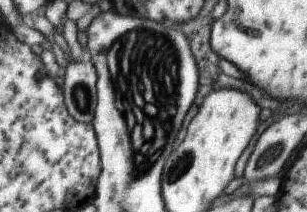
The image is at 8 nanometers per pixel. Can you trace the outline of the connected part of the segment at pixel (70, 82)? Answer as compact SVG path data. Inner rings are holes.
M89 60L71 61L66 68L62 93L69 114L90 124L97 106L97 71Z

